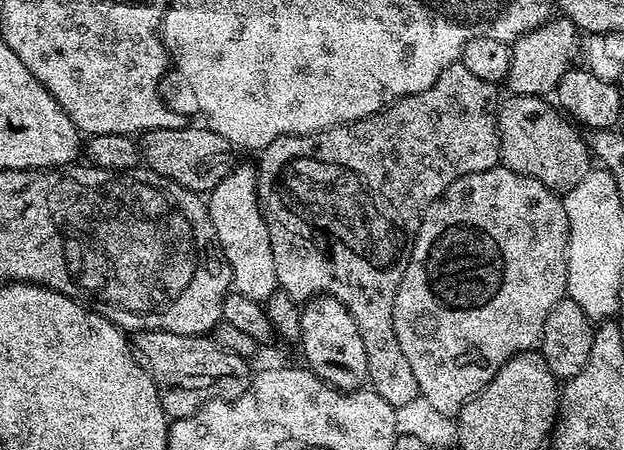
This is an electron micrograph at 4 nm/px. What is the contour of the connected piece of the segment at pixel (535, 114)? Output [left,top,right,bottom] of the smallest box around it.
[496,94,592,194]

